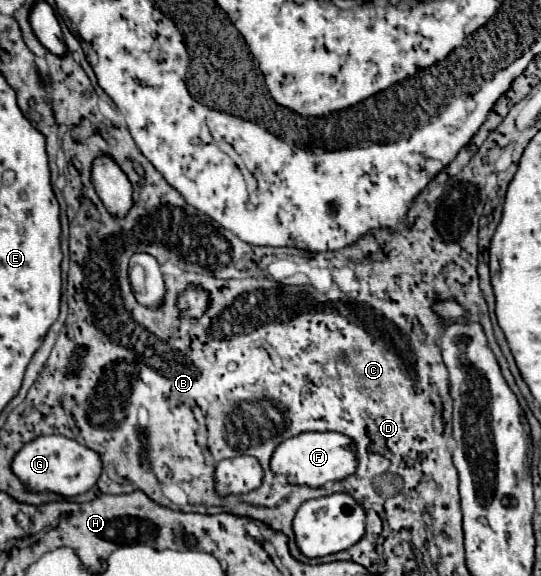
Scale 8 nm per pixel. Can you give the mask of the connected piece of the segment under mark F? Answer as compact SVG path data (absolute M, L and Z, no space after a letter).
M302 433L282 441L270 459L270 469L274 475L284 475L290 485L324 487L328 481L342 481L356 471L354 445L348 437L340 433Z

